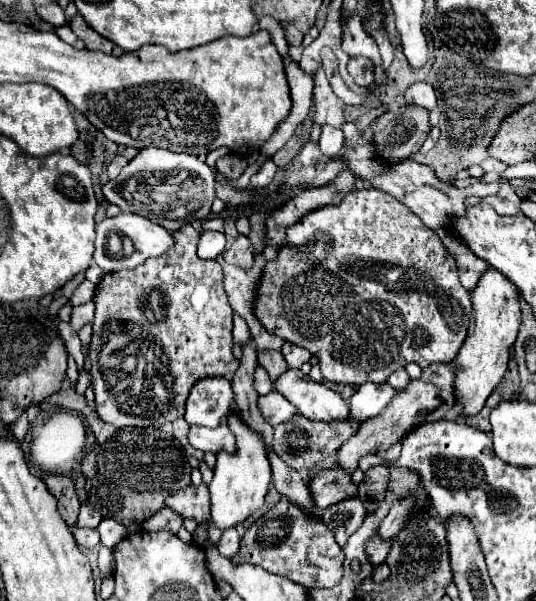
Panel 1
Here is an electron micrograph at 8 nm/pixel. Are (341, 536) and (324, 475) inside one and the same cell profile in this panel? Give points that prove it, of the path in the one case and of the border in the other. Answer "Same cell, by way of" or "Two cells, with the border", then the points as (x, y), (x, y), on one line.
Two cells, with the border (320, 513), (322, 511), (325, 511), (328, 507), (331, 507), (333, 504), (342, 503), (343, 500), (351, 499), (353, 496), (357, 495)

